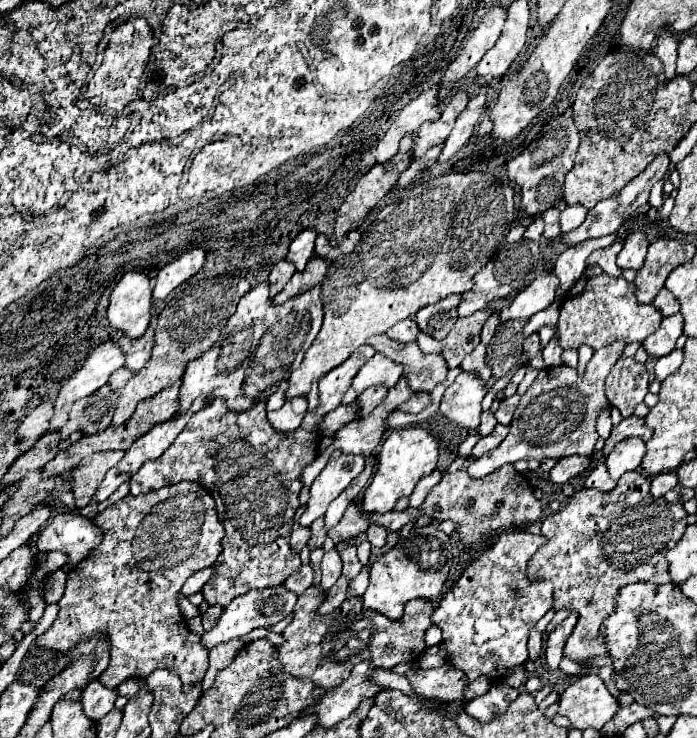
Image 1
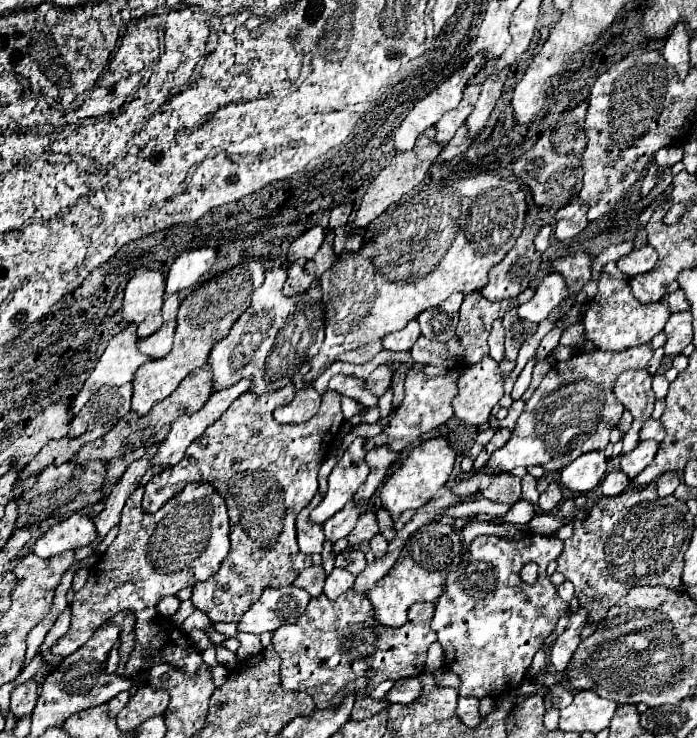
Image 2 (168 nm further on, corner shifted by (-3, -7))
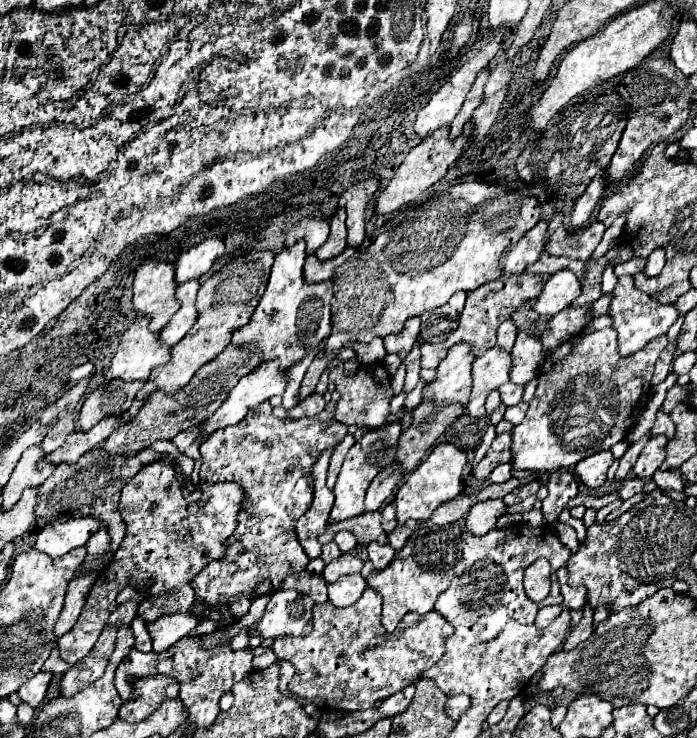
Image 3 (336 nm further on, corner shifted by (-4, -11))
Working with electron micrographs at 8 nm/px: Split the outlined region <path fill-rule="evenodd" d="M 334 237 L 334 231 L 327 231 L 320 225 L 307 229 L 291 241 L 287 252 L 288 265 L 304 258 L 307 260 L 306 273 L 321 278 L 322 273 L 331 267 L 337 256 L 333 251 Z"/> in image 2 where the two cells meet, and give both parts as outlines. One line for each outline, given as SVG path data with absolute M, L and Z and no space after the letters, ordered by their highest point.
M316 225L316 227L307 229L296 239L293 239L287 252L288 265L294 263L299 258L306 260L314 258L315 253L323 244L325 234L326 228Z
M327 231L321 248L315 253L314 258L307 260L305 271L308 274L315 274L317 278L321 278L323 272L327 271L335 262L336 252L333 251L334 231Z

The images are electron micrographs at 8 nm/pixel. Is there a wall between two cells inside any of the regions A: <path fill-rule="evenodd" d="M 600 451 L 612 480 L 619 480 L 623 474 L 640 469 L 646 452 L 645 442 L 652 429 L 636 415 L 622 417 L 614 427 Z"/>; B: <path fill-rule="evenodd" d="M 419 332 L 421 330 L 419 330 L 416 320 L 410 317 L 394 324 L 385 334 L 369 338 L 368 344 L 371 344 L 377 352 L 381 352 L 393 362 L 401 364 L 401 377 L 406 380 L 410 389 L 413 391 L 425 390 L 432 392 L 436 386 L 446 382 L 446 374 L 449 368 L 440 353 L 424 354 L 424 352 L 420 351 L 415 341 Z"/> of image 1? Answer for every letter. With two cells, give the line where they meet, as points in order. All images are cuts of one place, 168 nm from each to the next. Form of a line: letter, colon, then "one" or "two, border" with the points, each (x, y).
A: two, border (644, 443), (637, 436), (628, 436), (622, 439), (604, 458)
B: two, border (385, 334), (393, 341), (403, 343), (414, 341)

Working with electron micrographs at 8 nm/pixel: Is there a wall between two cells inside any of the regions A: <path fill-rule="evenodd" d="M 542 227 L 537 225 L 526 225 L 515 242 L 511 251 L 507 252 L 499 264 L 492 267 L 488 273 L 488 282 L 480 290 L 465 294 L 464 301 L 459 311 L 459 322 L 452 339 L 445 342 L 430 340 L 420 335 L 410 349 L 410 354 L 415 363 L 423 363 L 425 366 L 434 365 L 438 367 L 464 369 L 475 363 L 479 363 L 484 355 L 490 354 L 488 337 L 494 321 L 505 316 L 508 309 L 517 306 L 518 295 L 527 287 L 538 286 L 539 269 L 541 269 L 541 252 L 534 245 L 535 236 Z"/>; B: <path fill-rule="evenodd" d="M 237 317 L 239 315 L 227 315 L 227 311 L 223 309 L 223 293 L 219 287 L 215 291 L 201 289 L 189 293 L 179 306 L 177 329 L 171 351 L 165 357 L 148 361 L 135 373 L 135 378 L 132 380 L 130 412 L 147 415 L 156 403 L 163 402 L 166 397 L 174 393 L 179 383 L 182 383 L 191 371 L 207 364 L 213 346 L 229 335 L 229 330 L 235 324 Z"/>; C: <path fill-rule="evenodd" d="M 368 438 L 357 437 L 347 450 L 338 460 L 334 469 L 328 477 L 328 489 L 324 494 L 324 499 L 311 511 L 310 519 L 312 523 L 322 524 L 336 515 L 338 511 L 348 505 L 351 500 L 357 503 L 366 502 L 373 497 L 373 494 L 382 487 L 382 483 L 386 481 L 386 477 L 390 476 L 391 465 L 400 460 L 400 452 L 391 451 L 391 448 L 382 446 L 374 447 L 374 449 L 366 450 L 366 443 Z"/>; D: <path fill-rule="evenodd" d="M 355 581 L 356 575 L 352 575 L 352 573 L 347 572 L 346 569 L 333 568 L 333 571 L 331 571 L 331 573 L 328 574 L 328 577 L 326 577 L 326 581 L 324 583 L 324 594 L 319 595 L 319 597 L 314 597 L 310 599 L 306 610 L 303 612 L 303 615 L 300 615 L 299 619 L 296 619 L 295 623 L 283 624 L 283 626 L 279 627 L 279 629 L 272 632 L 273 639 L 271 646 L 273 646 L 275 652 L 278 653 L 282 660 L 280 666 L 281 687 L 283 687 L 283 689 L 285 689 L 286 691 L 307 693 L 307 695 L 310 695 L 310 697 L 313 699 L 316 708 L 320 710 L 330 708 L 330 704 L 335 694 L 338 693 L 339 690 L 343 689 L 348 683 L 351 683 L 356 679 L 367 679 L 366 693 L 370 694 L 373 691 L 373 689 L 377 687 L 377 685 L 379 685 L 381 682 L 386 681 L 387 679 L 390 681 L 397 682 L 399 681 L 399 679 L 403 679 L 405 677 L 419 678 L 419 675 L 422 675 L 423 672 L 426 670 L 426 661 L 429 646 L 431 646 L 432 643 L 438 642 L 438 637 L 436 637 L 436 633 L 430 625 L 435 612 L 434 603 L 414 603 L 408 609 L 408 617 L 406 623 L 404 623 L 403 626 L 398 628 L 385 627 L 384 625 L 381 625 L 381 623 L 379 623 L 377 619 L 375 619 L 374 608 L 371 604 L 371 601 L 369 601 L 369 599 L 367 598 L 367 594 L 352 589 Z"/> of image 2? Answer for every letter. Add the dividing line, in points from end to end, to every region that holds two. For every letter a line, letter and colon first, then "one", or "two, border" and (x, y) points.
A: two, border (480, 290), (491, 301), (503, 301), (510, 297), (517, 298)
B: one
C: two, border (367, 451), (365, 453), (365, 461), (369, 471), (354, 493), (353, 499)
D: two, border (351, 588), (333, 600), (324, 593)

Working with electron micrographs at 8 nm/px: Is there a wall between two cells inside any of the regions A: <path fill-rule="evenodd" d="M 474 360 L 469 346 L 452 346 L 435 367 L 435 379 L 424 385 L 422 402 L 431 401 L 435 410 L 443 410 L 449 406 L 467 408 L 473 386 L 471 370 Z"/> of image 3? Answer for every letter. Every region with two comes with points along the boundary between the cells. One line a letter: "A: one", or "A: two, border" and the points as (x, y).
A: one

